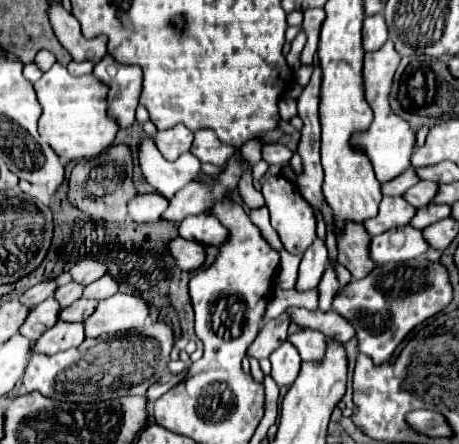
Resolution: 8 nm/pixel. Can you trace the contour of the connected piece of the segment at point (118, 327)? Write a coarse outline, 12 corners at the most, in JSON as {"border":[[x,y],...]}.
{"border":[[131,294],[101,300],[83,320],[85,338],[139,330],[149,304]]}

